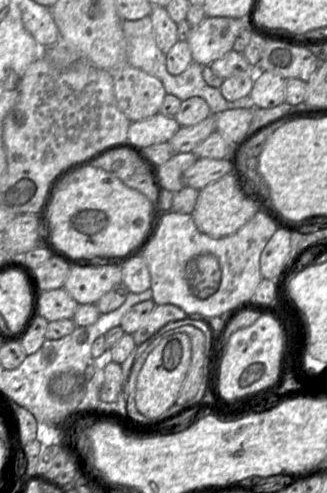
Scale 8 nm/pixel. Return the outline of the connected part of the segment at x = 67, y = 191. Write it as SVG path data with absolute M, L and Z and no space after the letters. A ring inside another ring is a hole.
M87 166L67 175L59 185L58 191L54 197L54 201L49 212L50 224L52 228L52 241L56 247L65 251L72 257L91 257L100 254L119 256L126 253L140 242L148 228L149 213L149 200L144 194L138 190L128 187L119 178L102 168L96 166Z

